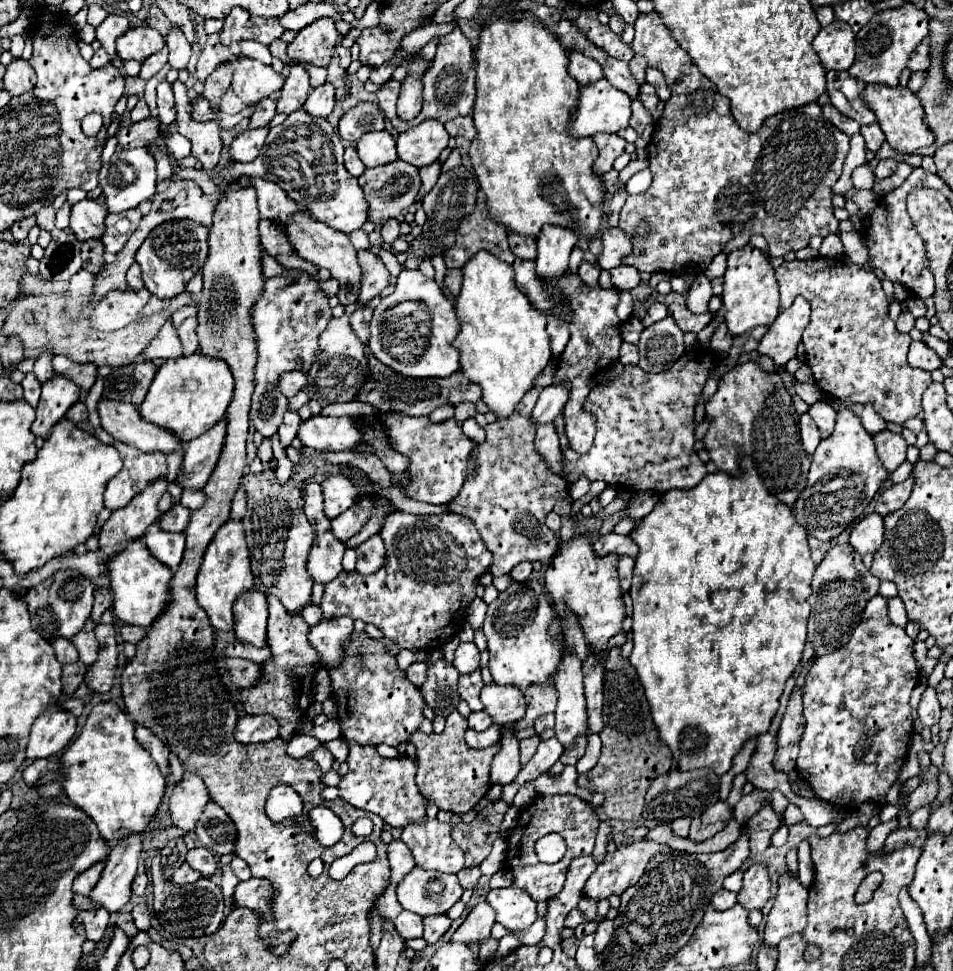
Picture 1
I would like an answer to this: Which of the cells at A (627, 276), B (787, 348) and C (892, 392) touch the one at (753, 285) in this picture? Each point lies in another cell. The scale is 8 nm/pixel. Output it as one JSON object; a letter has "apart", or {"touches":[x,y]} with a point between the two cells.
{"A":"apart","B":{"touches":[775,318]},"C":{"touches":[778,289]}}

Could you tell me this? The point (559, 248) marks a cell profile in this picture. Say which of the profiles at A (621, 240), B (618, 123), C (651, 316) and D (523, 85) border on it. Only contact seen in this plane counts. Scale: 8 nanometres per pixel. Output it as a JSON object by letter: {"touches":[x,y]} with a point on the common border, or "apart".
{"A":"apart","B":"apart","C":"apart","D":{"touches":[558,226]}}

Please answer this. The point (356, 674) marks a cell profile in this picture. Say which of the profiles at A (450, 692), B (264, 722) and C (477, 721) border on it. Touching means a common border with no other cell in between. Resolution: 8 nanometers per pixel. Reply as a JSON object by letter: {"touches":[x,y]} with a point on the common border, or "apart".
{"A":{"touches":[422,696]},"B":"apart","C":"apart"}

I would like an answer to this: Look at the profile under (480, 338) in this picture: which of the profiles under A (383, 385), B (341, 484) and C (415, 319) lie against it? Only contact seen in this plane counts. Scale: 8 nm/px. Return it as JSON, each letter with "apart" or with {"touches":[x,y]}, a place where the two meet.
{"A":{"touches":[472,381]},"B":"apart","C":{"touches":[456,335]}}

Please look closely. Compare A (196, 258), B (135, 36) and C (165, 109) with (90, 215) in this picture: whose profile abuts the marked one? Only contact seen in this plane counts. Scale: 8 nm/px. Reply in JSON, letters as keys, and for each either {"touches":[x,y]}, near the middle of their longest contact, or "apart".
{"A":"apart","B":"apart","C":"apart"}

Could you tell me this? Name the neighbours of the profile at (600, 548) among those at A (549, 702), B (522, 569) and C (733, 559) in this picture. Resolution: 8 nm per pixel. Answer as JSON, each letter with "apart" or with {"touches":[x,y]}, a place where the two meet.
{"A":"apart","B":"apart","C":{"touches":[636,544]}}

